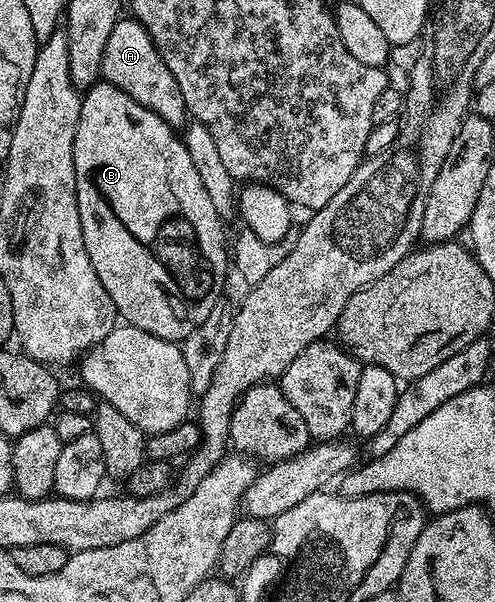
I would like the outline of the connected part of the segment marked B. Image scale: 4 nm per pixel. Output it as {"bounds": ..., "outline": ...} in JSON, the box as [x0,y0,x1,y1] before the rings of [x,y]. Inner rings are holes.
{"bounds":[73,79,231,341],"outline":[[[104,79],[94,83],[84,90],[79,111],[79,127],[75,131],[73,144],[73,158],[75,159],[75,191],[79,203],[79,219],[83,227],[83,243],[87,247],[87,255],[91,259],[91,267],[95,267],[95,275],[99,275],[99,283],[107,295],[111,295],[111,303],[115,303],[118,318],[124,324],[139,327],[139,331],[147,331],[159,339],[184,341],[207,315],[211,315],[211,307],[215,307],[222,300],[221,292],[225,289],[225,276],[231,273],[231,253],[225,250],[225,233],[221,230],[223,218],[215,211],[215,203],[207,196],[207,190],[199,180],[199,174],[191,164],[191,155],[187,155],[187,147],[174,126],[168,125],[155,111],[147,111],[143,103],[135,103],[131,95],[127,95],[119,87]]]}

